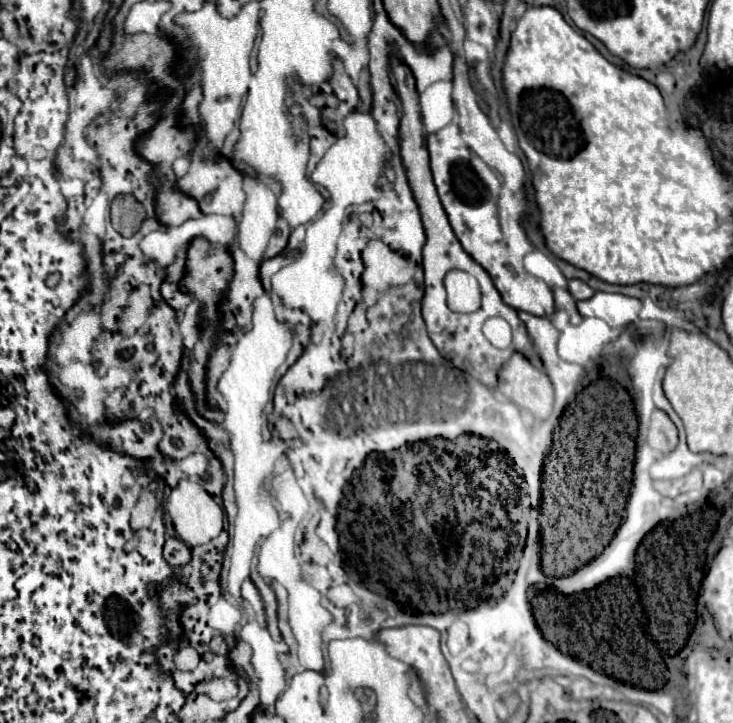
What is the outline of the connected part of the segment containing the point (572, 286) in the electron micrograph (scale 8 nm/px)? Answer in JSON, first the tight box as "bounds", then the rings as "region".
{"bounds":[568,279,592,299],"region":[[[570,279],[568,281],[568,293],[574,297],[574,299],[588,299],[588,297],[592,297],[592,289],[584,283],[584,281],[580,281],[580,279]]]}

